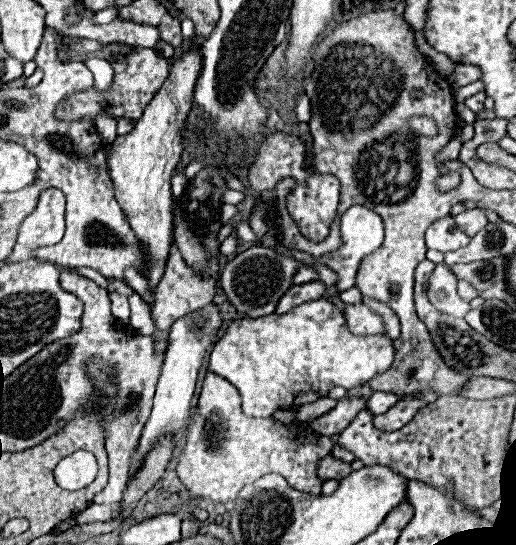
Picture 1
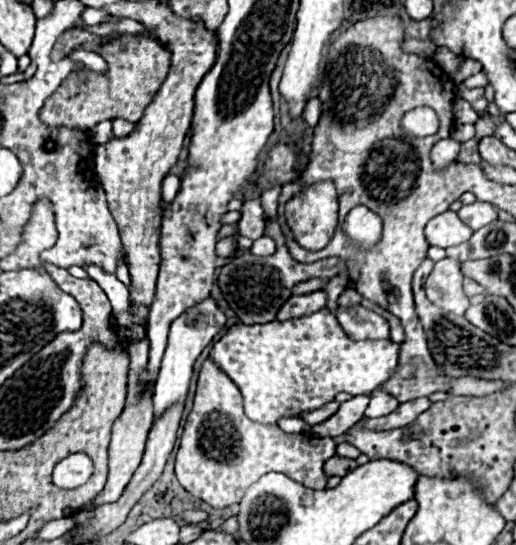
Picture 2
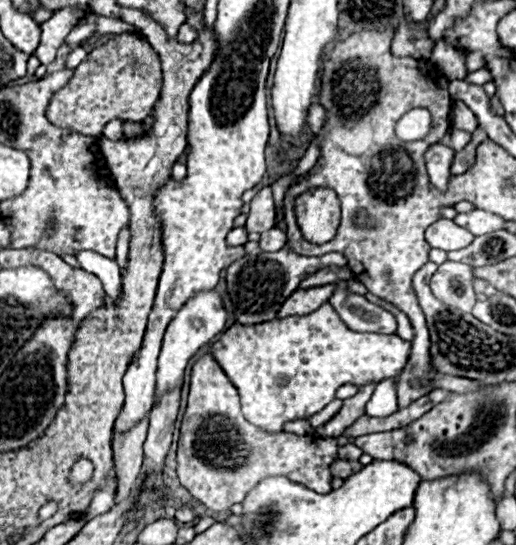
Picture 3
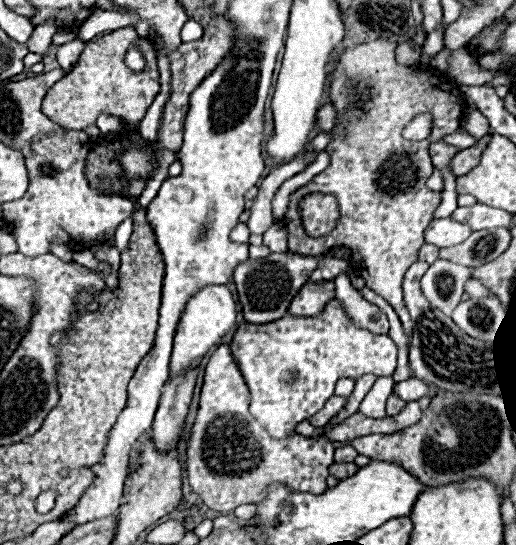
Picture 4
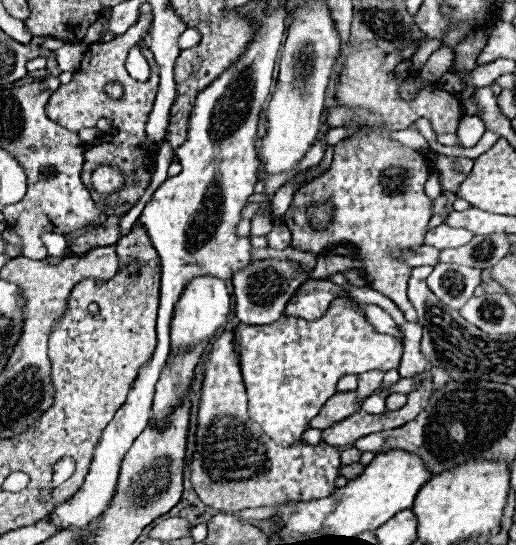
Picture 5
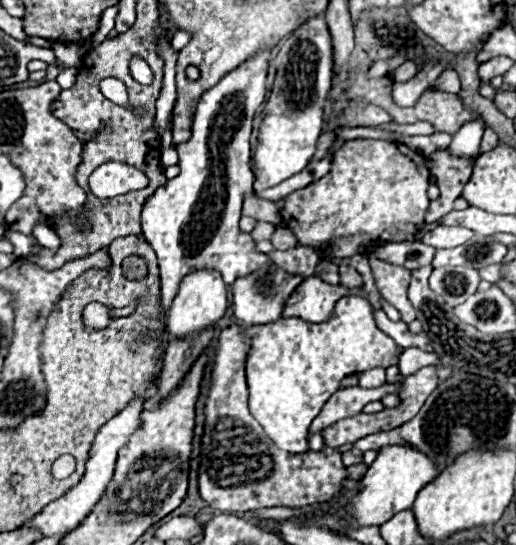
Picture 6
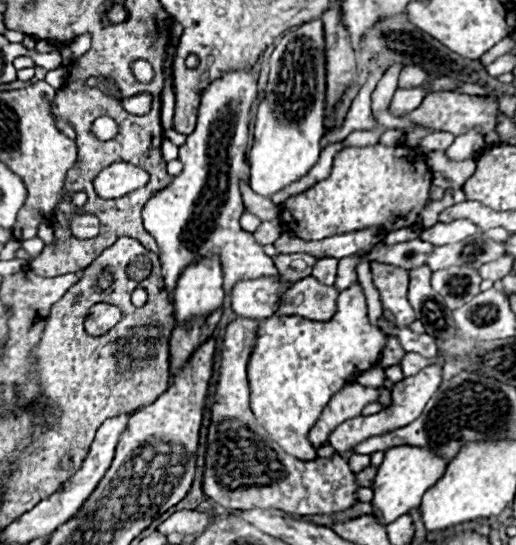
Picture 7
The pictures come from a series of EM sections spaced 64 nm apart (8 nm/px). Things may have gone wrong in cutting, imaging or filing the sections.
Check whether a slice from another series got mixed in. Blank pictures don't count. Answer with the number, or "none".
none

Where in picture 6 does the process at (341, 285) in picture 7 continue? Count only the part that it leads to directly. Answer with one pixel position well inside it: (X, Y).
(350, 278)

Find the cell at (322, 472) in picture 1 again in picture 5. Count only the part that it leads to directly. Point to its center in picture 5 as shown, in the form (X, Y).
(351, 471)

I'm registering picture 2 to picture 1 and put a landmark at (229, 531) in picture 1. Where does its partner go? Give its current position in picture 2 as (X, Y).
(231, 531)

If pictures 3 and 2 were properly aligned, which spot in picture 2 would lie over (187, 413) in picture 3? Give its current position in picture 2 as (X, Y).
(192, 412)

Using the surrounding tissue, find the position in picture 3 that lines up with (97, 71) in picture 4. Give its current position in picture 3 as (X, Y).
(98, 75)

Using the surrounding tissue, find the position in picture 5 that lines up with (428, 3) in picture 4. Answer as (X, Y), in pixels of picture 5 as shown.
(423, 2)

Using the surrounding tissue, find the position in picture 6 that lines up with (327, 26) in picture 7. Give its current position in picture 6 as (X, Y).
(327, 29)

